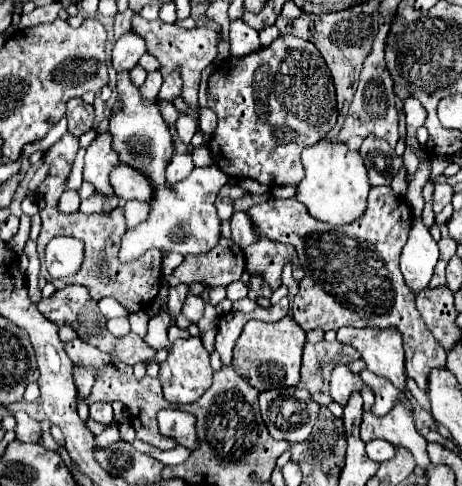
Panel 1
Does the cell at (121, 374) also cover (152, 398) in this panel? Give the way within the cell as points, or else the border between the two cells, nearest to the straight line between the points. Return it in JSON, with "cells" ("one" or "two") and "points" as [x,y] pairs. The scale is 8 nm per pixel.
{"cells":"one","points":[[136,386]]}

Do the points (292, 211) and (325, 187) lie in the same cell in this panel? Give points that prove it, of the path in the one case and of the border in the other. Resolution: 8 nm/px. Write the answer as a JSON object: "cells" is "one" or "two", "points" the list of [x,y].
{"cells":"two","points":[[295,197],[300,204],[303,204],[303,207],[306,207],[307,215],[310,215],[311,219],[316,219],[319,220],[319,223],[324,223]]}

